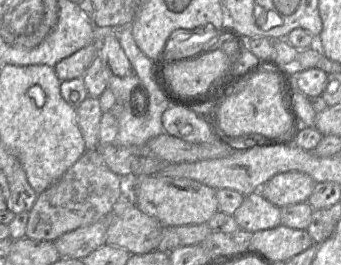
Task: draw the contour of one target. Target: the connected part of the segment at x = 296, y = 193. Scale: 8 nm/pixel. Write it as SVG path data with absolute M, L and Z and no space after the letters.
M284 172L273 176L260 189L270 203L284 207L307 202L316 182L306 173Z

